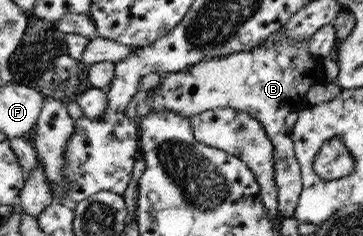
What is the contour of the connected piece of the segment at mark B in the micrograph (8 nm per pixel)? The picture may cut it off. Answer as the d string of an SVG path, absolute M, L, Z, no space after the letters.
M282 28L278 32L272 33L262 44L259 44L257 48L252 50L233 52L209 59L205 58L199 60L199 63L196 63L194 67L168 73L160 81L161 85L148 102L151 105L150 111L172 111L177 115L189 118L203 111L221 107L238 109L239 111L250 113L251 117L257 117L262 122L262 125L265 126L265 130L274 144L274 173L277 175L278 184L278 210L283 218L287 218L293 217L298 207L302 173L299 173L300 163L297 153L293 151L294 140L292 137L289 137L289 133L283 133L285 131L285 117L291 111L291 103L299 103L301 101L297 97L305 97L312 85L326 83L327 81L323 74L323 58L311 55L308 48L310 47L309 39L303 38L296 42L284 39L286 39L286 32Z

